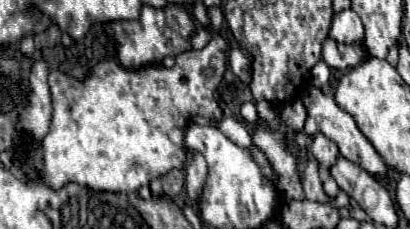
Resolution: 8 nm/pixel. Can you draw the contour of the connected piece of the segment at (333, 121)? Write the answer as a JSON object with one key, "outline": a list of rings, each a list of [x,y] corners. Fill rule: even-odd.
{"outline":[[[311,86],[311,88],[307,88],[307,90],[305,90],[305,94],[301,96],[301,102],[303,102],[305,110],[307,110],[305,132],[307,132],[309,136],[313,136],[313,134],[317,134],[317,132],[325,134],[327,138],[331,138],[331,140],[337,144],[337,148],[339,148],[341,156],[345,156],[347,160],[355,162],[357,166],[361,166],[361,168],[363,168],[363,170],[367,170],[369,174],[379,174],[383,184],[389,180],[387,166],[385,166],[385,162],[381,160],[381,156],[377,154],[377,150],[375,150],[375,148],[371,146],[371,142],[369,142],[369,140],[361,134],[361,130],[357,128],[355,120],[353,120],[353,118],[351,118],[345,110],[341,110],[341,108],[337,106],[337,102],[335,102],[331,96],[325,96],[319,88]]]}

